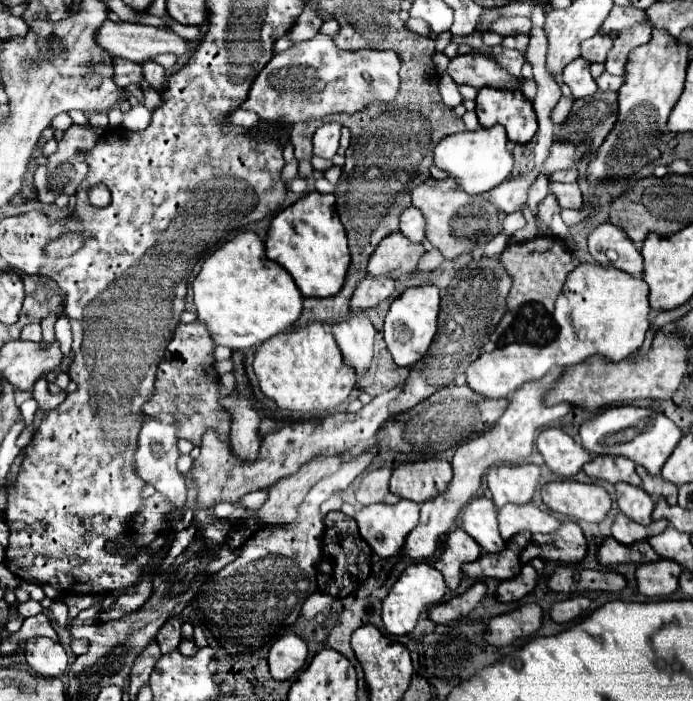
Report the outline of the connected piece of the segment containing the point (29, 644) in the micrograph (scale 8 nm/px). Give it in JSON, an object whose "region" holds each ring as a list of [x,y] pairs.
{"region":[[[31,637],[25,641],[25,657],[33,673],[43,677],[59,677],[65,673],[69,659],[61,643],[47,637]]]}

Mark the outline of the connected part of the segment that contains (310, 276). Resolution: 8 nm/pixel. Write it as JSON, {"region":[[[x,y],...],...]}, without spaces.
{"region":[[[311,191],[299,197],[287,209],[279,211],[273,217],[265,237],[265,255],[291,273],[303,297],[335,295],[343,287],[345,273],[351,261],[347,235],[335,213],[335,195]]]}

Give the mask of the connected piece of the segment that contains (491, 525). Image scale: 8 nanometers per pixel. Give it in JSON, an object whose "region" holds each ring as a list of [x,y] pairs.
{"region":[[[477,497],[465,505],[461,527],[481,545],[485,553],[499,553],[505,547],[497,529],[497,507],[487,497]]]}

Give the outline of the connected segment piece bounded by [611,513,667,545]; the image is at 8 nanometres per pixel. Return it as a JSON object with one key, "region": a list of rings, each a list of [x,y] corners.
{"region":[[[623,513],[617,515],[615,523],[611,525],[611,535],[623,543],[623,545],[631,545],[633,541],[639,541],[639,539],[645,539],[649,535],[655,535],[655,533],[661,533],[663,529],[667,527],[667,521],[653,521],[649,527],[643,527],[643,525],[637,525],[633,523],[629,517],[625,517]]]}

